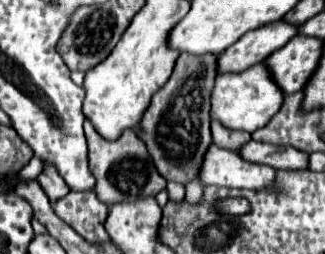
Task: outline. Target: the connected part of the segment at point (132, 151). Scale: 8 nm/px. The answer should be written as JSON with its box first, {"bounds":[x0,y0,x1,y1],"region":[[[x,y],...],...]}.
{"bounds":[84,120,166,206],"region":[[[86,120],[84,132],[86,132],[86,140],[88,140],[90,172],[96,178],[94,192],[98,194],[98,198],[102,198],[102,202],[106,202],[106,206],[114,206],[118,202],[134,202],[134,200],[146,198],[146,196],[156,196],[160,190],[166,188],[166,180],[158,174],[158,170],[154,170],[154,164],[148,156],[146,146],[132,130],[126,130],[118,140],[108,142]]]}

